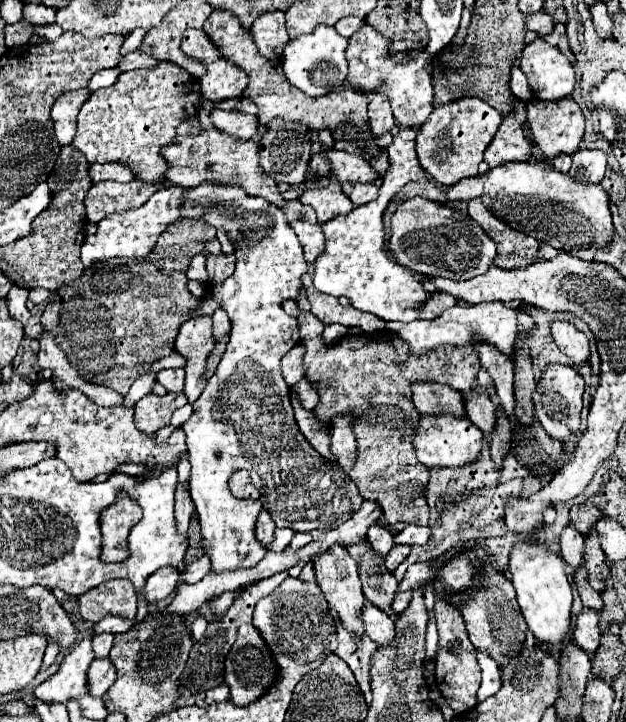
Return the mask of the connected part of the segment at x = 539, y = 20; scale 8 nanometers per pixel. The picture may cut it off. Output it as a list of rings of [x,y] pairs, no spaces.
[[[537,11],[537,13],[527,15],[525,25],[529,31],[533,31],[537,35],[549,35],[549,33],[553,33],[553,27],[555,27],[553,19],[545,11]]]

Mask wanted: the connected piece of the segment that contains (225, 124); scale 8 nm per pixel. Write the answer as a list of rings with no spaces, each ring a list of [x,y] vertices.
[[[211,111],[211,121],[217,129],[223,133],[229,133],[237,139],[253,139],[253,135],[259,129],[257,115],[249,113],[237,113],[237,111]]]

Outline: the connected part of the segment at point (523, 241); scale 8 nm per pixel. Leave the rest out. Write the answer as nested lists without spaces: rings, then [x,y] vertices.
[[[481,199],[469,201],[469,217],[473,217],[485,233],[497,243],[497,257],[495,265],[503,269],[521,269],[529,265],[529,261],[537,261],[539,243],[525,233],[515,231],[507,223],[499,221],[483,203]]]

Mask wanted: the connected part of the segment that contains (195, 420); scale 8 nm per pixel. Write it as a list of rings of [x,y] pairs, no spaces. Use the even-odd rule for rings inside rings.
[[[205,183],[205,185],[201,185],[201,187],[193,187],[193,189],[187,191],[187,189],[177,189],[175,185],[169,185],[169,187],[161,189],[161,191],[157,191],[157,193],[155,193],[145,205],[141,205],[139,209],[131,209],[131,211],[125,211],[125,213],[113,213],[113,215],[109,215],[109,217],[105,217],[101,223],[97,223],[97,233],[85,237],[85,241],[83,241],[83,245],[81,245],[81,261],[83,261],[85,267],[89,267],[89,265],[95,263],[95,261],[105,261],[105,259],[113,259],[113,257],[145,257],[145,255],[153,249],[153,245],[155,245],[155,241],[159,239],[159,235],[167,229],[167,225],[171,225],[171,223],[175,223],[177,219],[183,219],[183,217],[205,219],[205,221],[211,223],[211,225],[215,225],[215,221],[217,221],[217,227],[225,227],[225,229],[229,231],[231,241],[235,243],[235,253],[237,253],[237,267],[235,267],[235,273],[233,273],[229,279],[225,279],[221,285],[215,285],[213,289],[209,289],[209,291],[203,295],[203,299],[201,299],[201,307],[199,307],[196,312],[189,313],[189,317],[192,318],[197,318],[202,315],[210,316],[217,307],[221,307],[221,309],[227,311],[227,315],[229,315],[229,319],[231,319],[231,333],[229,333],[227,351],[225,351],[225,355],[223,355],[223,359],[221,359],[217,371],[215,371],[213,377],[207,381],[207,385],[205,385],[203,393],[199,395],[199,399],[193,403],[193,413],[191,413],[189,421],[185,421],[185,425],[181,425],[181,429],[183,429],[185,435],[187,435],[187,451],[189,451],[189,461],[191,461],[191,477],[189,477],[191,497],[193,497],[193,503],[195,503],[195,507],[197,507],[197,515],[199,515],[199,523],[201,523],[201,541],[199,541],[199,549],[209,557],[209,561],[211,561],[211,571],[213,571],[213,573],[221,573],[221,571],[235,571],[235,569],[239,569],[239,567],[255,567],[255,565],[265,557],[265,547],[263,547],[263,545],[257,541],[257,537],[255,537],[255,523],[257,523],[257,517],[259,517],[259,511],[261,511],[261,503],[263,503],[263,509],[265,509],[265,511],[271,511],[271,517],[273,517],[273,521],[277,523],[277,527],[289,527],[289,529],[301,533],[301,531],[313,531],[313,529],[335,529],[337,525],[341,525],[341,521],[347,521],[347,519],[357,511],[357,507],[361,507],[361,501],[363,501],[363,499],[361,499],[361,495],[359,495],[355,483],[349,479],[349,475],[347,475],[337,463],[335,463],[335,475],[317,475],[317,471],[321,469],[321,465],[323,465],[323,469],[325,469],[325,467],[329,467],[331,463],[329,463],[325,457],[321,457],[321,455],[309,445],[309,441],[301,435],[301,431],[299,431],[299,427],[297,427],[297,421],[295,421],[295,417],[293,417],[291,401],[289,401],[289,385],[283,381],[283,375],[281,375],[281,359],[283,359],[283,355],[299,343],[299,323],[297,323],[297,319],[289,317],[289,315],[283,311],[283,301],[285,301],[285,299],[297,299],[299,289],[301,289],[301,275],[307,271],[307,261],[303,259],[301,243],[299,243],[295,231],[289,227],[289,221],[287,221],[287,215],[283,213],[283,209],[279,209],[277,205],[273,205],[273,203],[261,199],[261,197],[249,197],[243,189],[229,189],[229,187],[223,187],[223,185],[209,185],[209,183]],[[237,469],[247,469],[247,471],[251,473],[253,485],[257,485],[257,489],[261,491],[261,497],[259,497],[261,503],[257,503],[257,499],[235,499],[235,497],[231,495],[231,491],[229,491],[229,487],[227,487],[227,481],[229,481],[229,477],[231,477]]]

